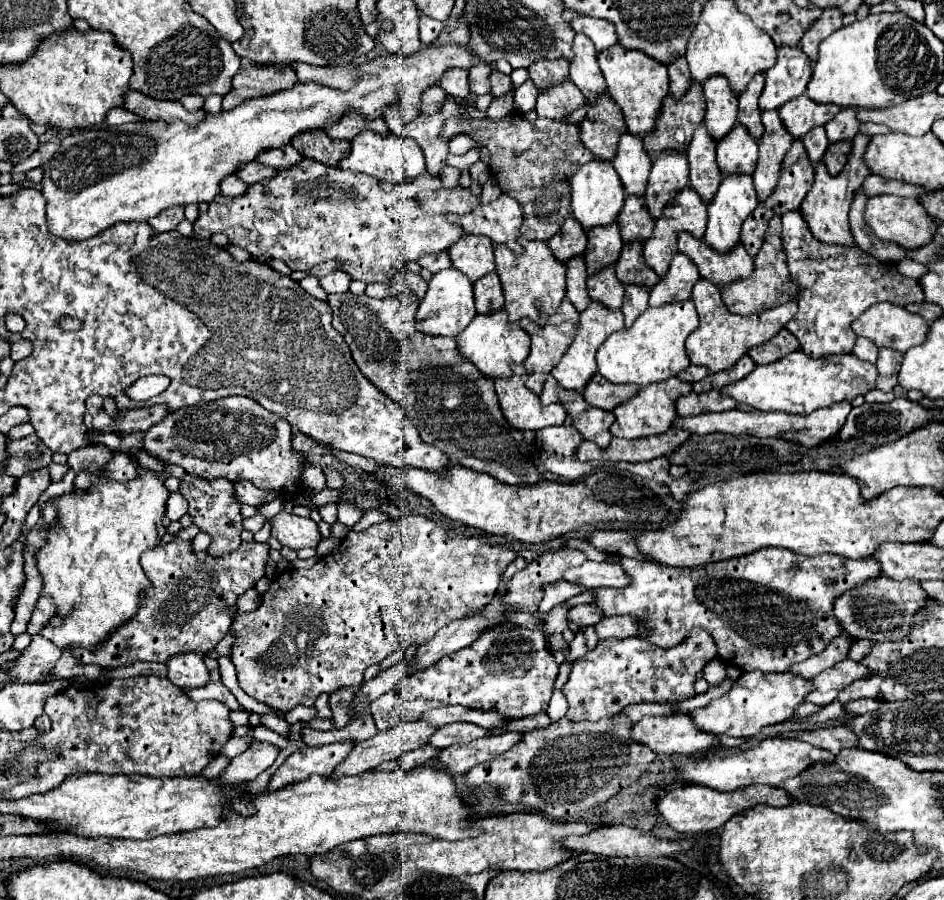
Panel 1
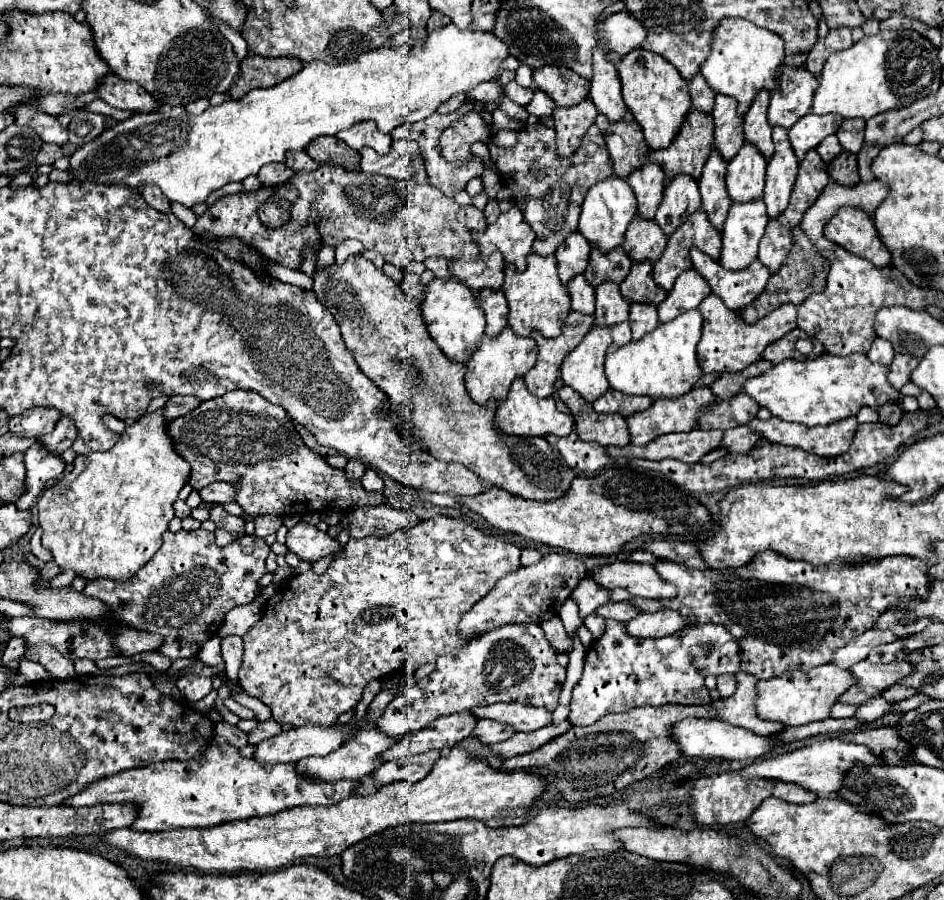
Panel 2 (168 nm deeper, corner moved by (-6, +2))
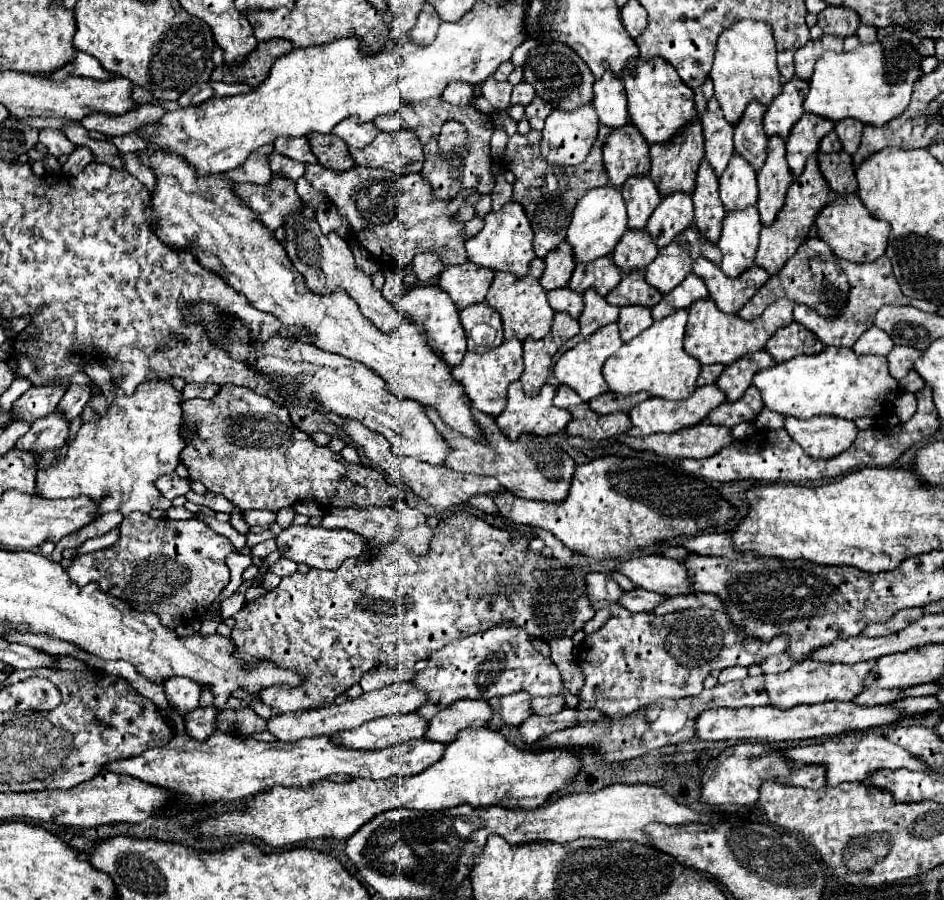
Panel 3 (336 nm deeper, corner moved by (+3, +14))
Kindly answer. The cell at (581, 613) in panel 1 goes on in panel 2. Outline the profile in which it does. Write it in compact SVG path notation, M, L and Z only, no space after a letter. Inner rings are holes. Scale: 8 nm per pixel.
M608 602L606 606L600 606L596 612L596 616L600 618L612 618L618 622L628 622L630 618L634 618L638 614L638 610L634 606L630 606L628 602Z

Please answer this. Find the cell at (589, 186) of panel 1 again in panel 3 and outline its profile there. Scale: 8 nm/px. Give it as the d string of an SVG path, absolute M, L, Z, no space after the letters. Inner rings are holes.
M605 186L589 190L573 210L573 218L567 230L567 244L573 248L575 262L593 262L601 256L611 256L619 240L627 230L627 210L619 188Z

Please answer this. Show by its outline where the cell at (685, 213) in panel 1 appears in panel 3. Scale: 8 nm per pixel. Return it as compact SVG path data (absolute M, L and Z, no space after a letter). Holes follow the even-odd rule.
M691 226L673 238L669 246L659 250L657 258L645 270L645 280L661 294L667 294L693 272L693 258L699 256L709 258L715 266L721 264L719 248L713 242L701 238L699 230Z

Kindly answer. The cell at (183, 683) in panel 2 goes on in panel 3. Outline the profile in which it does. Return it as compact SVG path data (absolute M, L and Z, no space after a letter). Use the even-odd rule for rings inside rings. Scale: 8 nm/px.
M169 678L165 682L165 696L169 700L169 706L177 714L185 716L199 706L201 686L189 678Z

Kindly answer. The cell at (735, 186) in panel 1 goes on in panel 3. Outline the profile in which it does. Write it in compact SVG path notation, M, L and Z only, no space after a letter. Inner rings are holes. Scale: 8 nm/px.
M755 206L739 212L729 212L723 220L723 232L717 246L723 252L721 270L729 278L737 278L743 270L755 266L755 254L759 246L761 220Z

